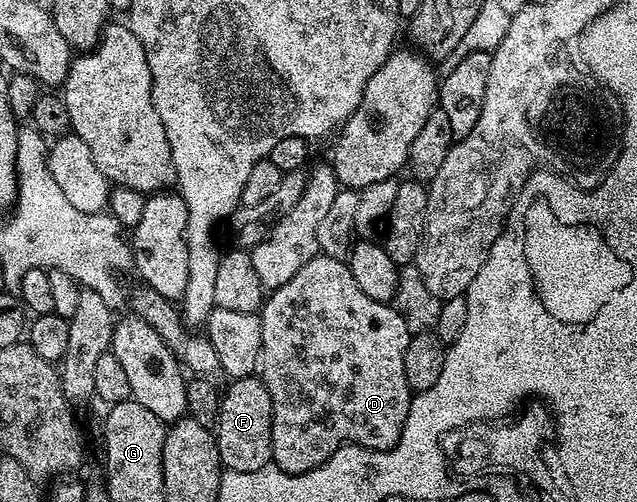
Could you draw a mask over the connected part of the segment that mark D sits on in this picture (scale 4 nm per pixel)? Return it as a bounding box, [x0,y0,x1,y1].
[259,254,413,476]

